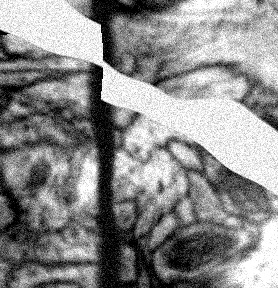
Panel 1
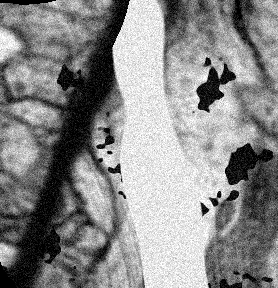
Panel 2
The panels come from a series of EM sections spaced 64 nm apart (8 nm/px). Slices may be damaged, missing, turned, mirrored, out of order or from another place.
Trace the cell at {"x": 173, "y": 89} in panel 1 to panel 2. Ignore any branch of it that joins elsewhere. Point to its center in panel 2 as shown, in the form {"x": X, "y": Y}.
{"x": 94, "y": 190}

